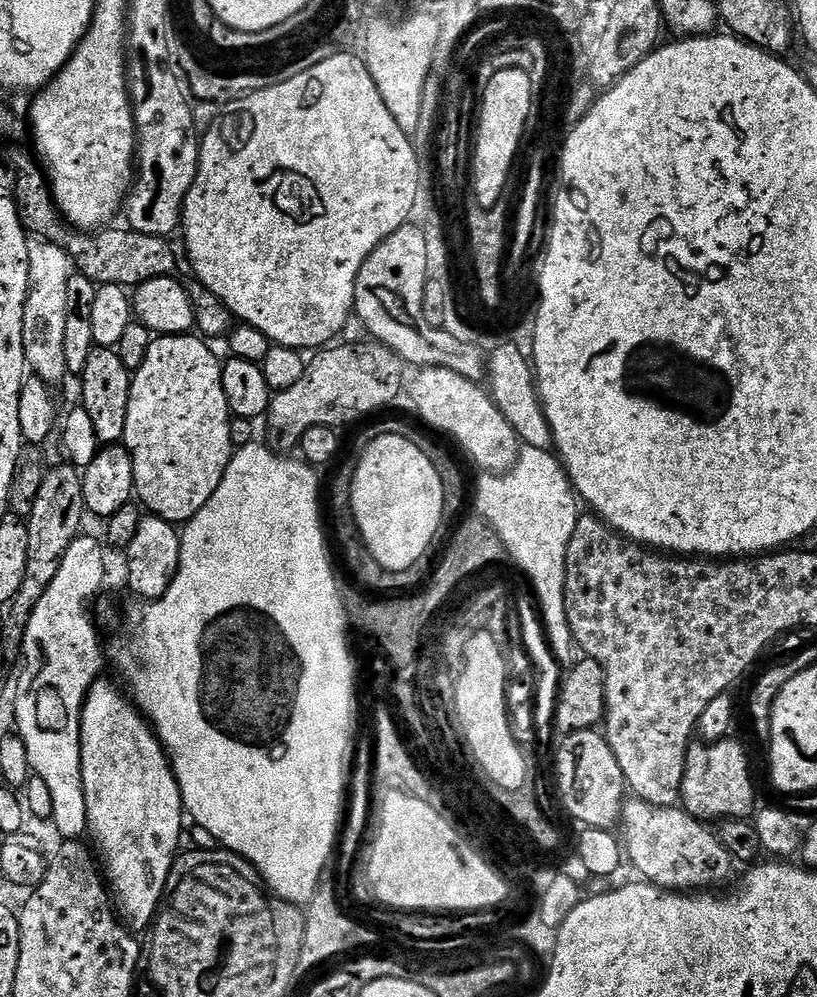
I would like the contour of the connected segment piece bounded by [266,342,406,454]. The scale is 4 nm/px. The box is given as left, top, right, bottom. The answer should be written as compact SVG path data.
M368 342L365 348L359 348L356 344L340 344L325 347L317 351L313 360L309 359L304 365L302 378L290 386L290 390L282 390L275 393L272 402L268 406L266 421L268 420L268 437L266 443L277 454L288 454L292 450L299 449L300 439L308 430L314 427L326 427L331 430L339 430L347 424L356 424L363 416L392 404L400 396L400 387L404 384L404 371L406 365L399 356L390 348L385 348L379 342Z

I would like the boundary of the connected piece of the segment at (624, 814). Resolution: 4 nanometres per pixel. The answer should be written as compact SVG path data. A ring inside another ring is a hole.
M632 798L620 809L619 828L624 835L622 848L627 863L629 860L636 867L641 881L658 888L677 894L710 890L724 883L734 867L734 859L719 844L717 833L689 815L683 807L654 807L647 799Z

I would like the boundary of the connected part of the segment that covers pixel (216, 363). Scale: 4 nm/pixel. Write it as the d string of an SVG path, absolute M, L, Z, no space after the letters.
M181 334L178 336L157 335L151 346L148 348L146 358L142 362L140 368L135 369L132 376L132 389L128 395L128 409L126 410L126 426L124 427L123 447L127 448L132 465L134 466L134 489L135 495L140 496L139 503L153 516L160 516L164 520L177 526L183 525L185 522L194 518L194 514L198 514L198 510L202 510L202 506L206 506L206 502L210 502L210 498L214 494L214 490L218 490L218 486L222 482L222 478L228 469L228 463L232 461L232 439L230 438L230 422L233 415L228 410L226 396L222 390L222 360L216 357L208 345L199 335Z

